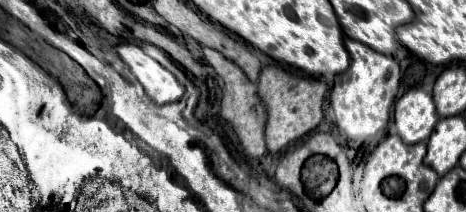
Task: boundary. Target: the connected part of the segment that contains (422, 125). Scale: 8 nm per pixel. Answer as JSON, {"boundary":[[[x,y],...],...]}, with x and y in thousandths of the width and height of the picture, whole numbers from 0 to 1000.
{"boundary":[[[906,415],[876,425],[845,500],[845,585],[871,679],[897,679],[918,660],[936,575],[940,538],[927,443],[910,434]]]}

